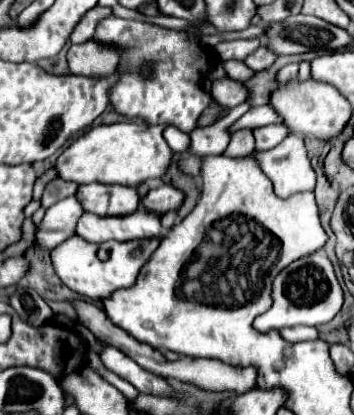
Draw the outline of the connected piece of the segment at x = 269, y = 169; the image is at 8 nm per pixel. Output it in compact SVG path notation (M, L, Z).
M291 133L275 149L253 151L249 157L253 157L261 171L271 179L275 195L285 199L297 191L315 191L317 175L311 167L301 135Z

